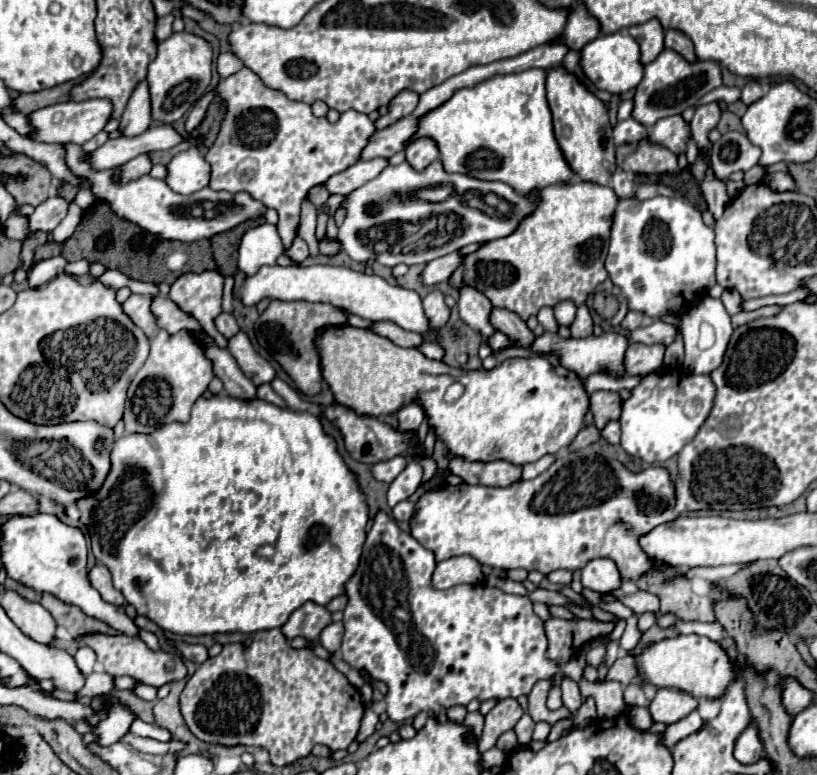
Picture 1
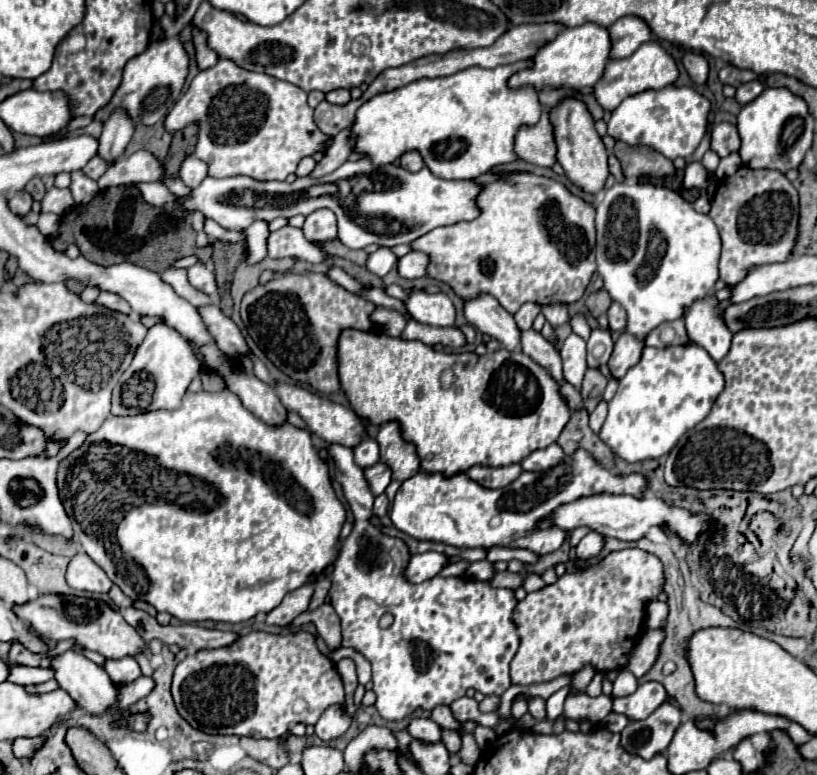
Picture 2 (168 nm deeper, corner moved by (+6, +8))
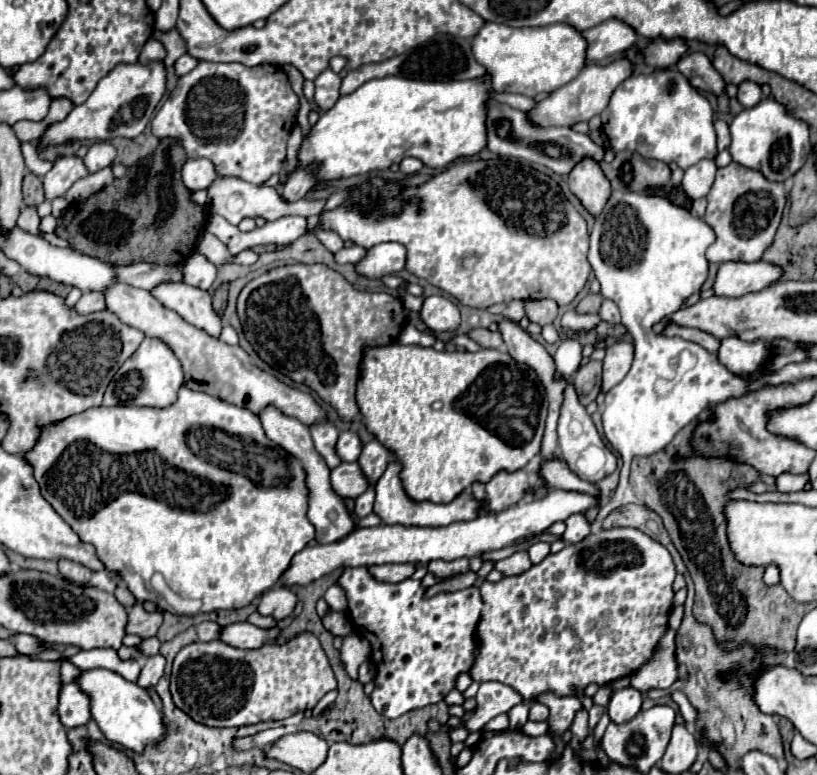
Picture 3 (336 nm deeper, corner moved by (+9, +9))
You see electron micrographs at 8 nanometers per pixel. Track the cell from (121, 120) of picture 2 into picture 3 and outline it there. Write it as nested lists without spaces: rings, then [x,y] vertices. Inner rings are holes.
[[[107,141],[93,143],[89,147],[89,151],[87,151],[87,155],[83,157],[83,163],[85,163],[85,167],[87,167],[89,173],[97,173],[103,167],[109,167],[113,163],[115,153],[117,153],[115,147],[111,143],[107,143]]]

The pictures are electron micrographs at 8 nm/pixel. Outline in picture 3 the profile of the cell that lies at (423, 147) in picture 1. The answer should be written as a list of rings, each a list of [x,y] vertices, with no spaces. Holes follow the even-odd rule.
[[[405,157],[401,161],[401,173],[403,175],[413,175],[413,173],[421,171],[421,167],[423,167],[423,163],[419,159],[415,159],[415,157]]]

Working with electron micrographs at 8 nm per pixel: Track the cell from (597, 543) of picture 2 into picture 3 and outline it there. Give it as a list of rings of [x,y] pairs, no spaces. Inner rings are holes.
[[[573,513],[571,517],[567,517],[565,521],[565,533],[563,533],[563,539],[569,541],[569,543],[577,543],[581,539],[585,539],[591,531],[591,523],[587,521],[587,515],[585,513]]]

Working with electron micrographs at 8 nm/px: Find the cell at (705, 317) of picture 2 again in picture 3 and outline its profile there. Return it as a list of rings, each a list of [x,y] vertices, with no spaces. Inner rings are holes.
[[[727,337],[721,341],[721,349],[717,353],[719,361],[735,375],[749,377],[757,369],[761,369],[763,361],[771,355],[771,343],[763,339],[743,341],[739,337]]]

